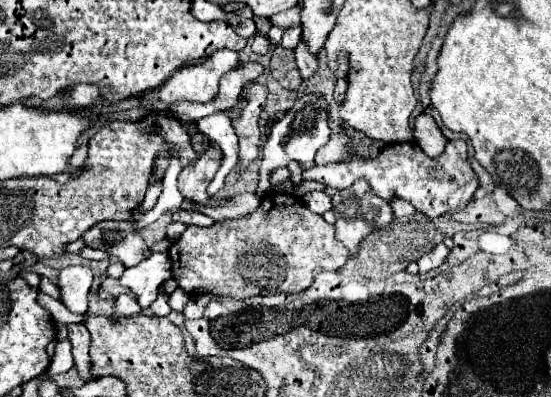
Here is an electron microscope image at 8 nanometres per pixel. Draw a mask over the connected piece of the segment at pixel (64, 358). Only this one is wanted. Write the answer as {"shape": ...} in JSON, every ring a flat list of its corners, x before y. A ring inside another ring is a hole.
{"shape":[[68,340,58,342,58,344,56,344,54,358,52,358,46,374,48,374,48,376,54,376,54,374,60,374,60,372,66,372,66,370,72,368,72,364,74,364,74,360,72,360,72,354,70,354,70,344,68,344]]}

